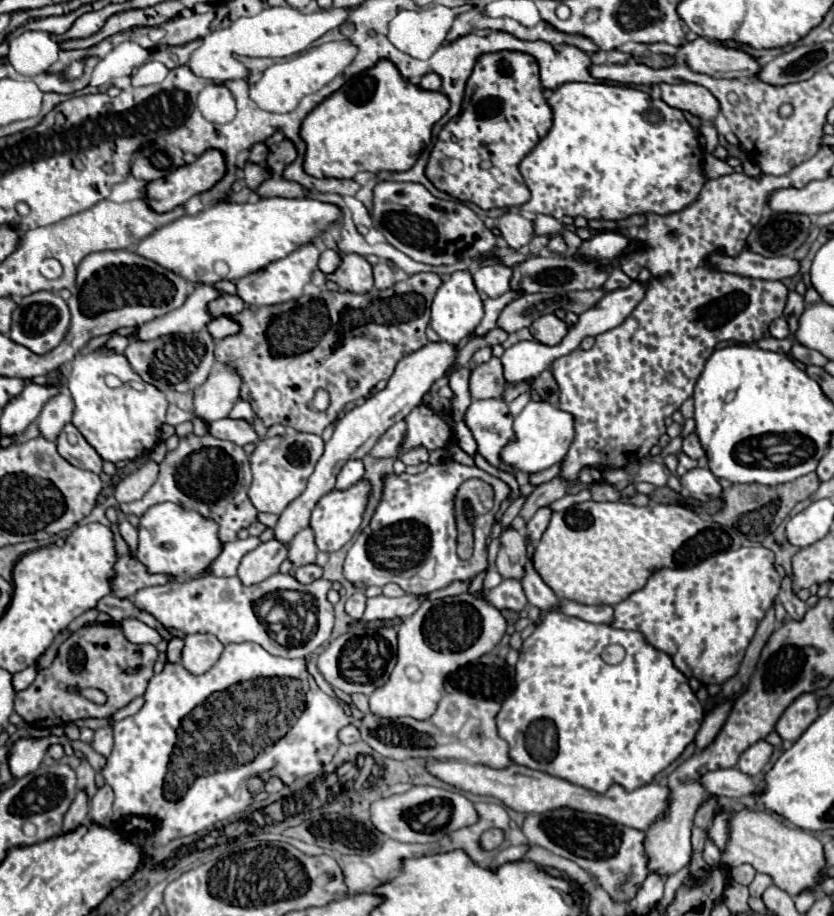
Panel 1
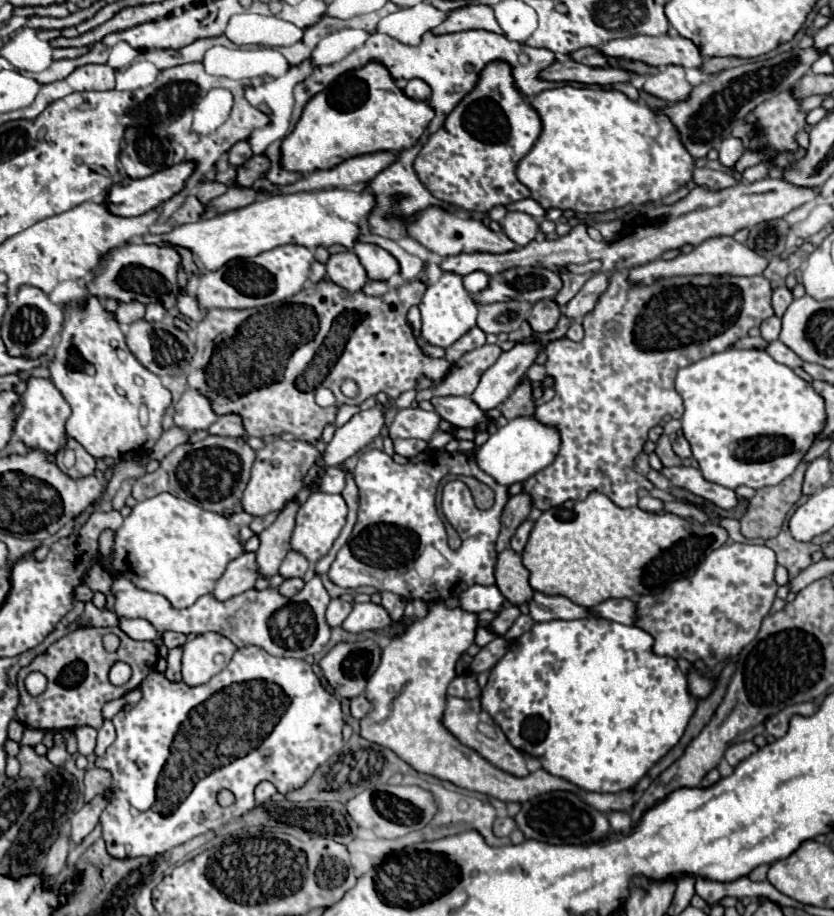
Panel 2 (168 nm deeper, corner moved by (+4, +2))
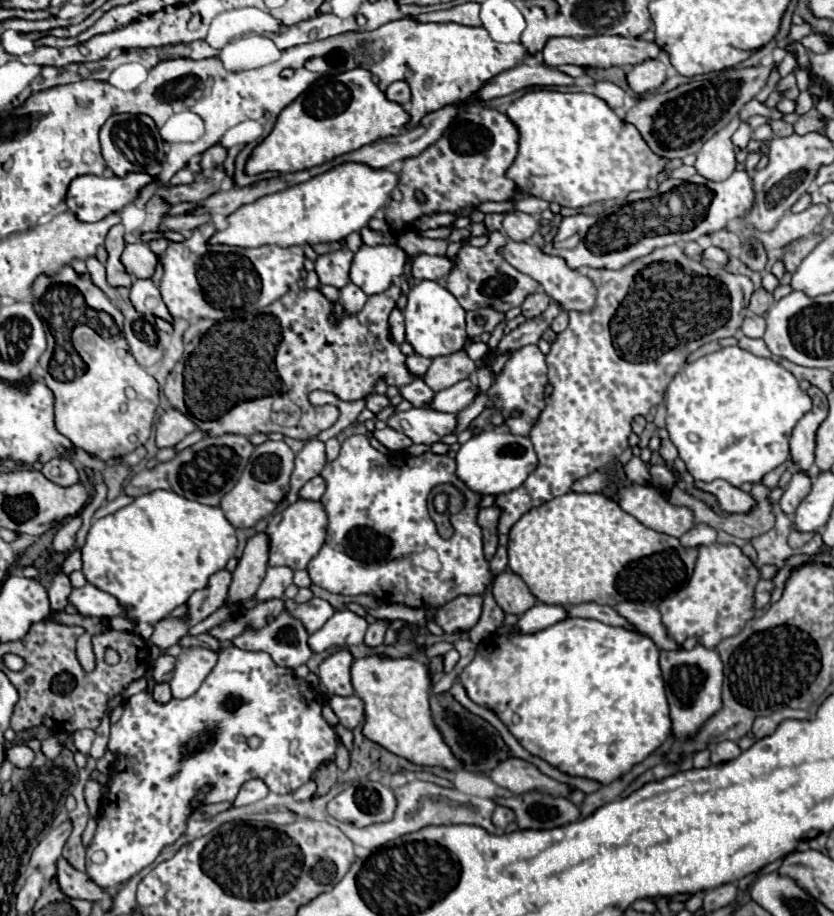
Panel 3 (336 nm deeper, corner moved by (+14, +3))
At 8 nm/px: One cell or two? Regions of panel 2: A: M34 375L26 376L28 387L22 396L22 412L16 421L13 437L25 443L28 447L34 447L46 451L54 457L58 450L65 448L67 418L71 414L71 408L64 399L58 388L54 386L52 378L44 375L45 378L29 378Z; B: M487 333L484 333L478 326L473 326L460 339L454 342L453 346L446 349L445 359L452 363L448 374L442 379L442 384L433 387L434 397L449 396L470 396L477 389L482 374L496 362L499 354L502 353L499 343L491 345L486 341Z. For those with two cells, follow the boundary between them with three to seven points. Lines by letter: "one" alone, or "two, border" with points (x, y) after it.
A: one
B: two, border (486, 344), (484, 343), (476, 349), (467, 351), (452, 363)

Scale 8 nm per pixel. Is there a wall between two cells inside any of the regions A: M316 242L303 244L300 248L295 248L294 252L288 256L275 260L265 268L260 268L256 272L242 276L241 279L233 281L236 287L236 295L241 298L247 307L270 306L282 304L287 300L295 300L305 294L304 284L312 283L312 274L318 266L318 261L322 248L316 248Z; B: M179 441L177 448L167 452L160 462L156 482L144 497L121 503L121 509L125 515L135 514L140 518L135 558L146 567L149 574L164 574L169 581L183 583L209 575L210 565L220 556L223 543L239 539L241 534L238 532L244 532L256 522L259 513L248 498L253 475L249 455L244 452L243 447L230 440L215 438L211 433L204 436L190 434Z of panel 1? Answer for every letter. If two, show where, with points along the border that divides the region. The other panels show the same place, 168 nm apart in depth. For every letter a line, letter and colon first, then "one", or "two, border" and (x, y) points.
A: one
B: two, border (139, 517), (161, 501), (179, 503), (210, 517), (218, 525), (217, 536), (223, 542)

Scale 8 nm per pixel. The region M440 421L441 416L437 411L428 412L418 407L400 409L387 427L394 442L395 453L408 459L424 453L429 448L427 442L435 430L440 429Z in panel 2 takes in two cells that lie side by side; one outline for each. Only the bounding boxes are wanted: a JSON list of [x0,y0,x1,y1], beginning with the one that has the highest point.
[[388,407,441,442],[393,439,429,459]]

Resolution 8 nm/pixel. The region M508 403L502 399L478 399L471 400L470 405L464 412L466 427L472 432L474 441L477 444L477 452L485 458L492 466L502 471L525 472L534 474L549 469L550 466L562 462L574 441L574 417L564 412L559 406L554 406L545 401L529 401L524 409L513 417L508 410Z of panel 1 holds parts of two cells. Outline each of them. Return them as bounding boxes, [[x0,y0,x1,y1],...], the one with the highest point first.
[[463,399,515,472],[500,401,574,475]]

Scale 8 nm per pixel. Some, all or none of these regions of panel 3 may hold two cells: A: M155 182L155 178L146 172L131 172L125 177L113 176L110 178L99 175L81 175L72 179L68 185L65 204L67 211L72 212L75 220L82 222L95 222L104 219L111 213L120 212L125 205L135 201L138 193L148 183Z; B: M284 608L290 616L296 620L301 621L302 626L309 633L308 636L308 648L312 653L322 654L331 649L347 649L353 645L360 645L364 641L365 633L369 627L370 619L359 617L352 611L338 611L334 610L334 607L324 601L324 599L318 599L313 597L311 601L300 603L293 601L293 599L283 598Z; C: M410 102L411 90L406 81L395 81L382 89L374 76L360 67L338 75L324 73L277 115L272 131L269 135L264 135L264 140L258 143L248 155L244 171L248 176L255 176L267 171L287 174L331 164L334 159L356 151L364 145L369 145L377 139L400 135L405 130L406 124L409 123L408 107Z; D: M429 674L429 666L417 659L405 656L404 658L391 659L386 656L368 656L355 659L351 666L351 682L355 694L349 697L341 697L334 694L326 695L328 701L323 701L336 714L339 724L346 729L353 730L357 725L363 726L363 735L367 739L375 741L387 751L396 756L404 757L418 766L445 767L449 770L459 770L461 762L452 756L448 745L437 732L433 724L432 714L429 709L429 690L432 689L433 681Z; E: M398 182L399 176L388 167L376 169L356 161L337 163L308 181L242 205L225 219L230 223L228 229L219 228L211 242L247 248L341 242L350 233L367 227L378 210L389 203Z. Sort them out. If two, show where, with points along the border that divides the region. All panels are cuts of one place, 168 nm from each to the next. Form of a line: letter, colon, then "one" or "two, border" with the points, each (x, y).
A: one
B: two, border (335, 610), (319, 628), (309, 634)
C: two, border (384, 89), (384, 95), (387, 98), (407, 109)
D: two, border (355, 694), (364, 705), (364, 720), (362, 724)
E: one

